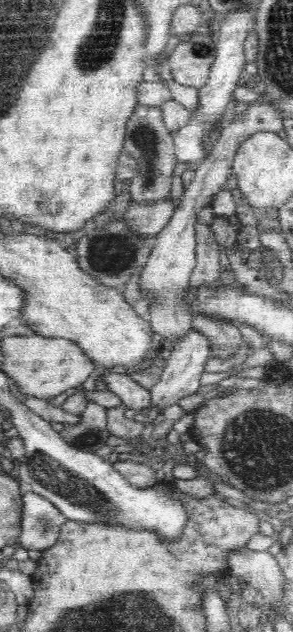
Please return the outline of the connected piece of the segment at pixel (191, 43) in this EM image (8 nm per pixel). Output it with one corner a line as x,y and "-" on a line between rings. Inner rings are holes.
205,29
186,35
167,58
175,82
199,90
208,81
217,46

